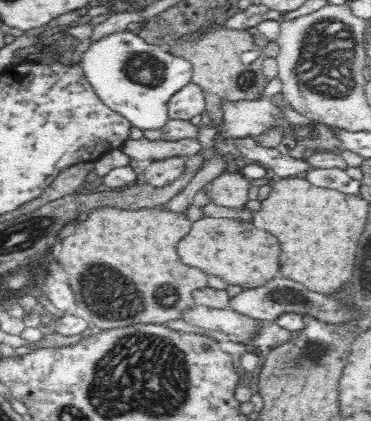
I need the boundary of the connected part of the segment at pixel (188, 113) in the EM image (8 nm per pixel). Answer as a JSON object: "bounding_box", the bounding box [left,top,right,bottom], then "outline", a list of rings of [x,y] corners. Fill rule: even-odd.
{"bounding_box":[168,82,206,120],"outline":[[[189,82],[179,88],[168,101],[170,119],[190,120],[206,108],[206,92],[196,83]]]}

